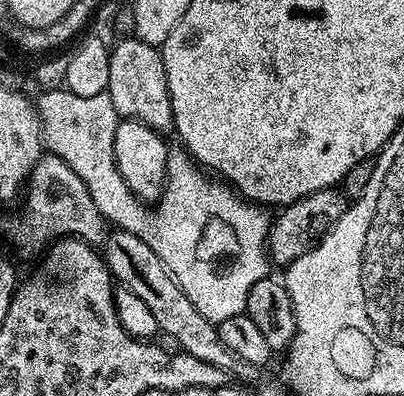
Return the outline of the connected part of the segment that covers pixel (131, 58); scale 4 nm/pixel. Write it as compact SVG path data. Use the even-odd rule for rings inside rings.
M124 36L120 43L111 47L109 56L109 82L107 93L121 119L132 119L148 125L159 132L171 131L172 105L166 84L166 68L163 53L157 47L138 40L135 36Z

